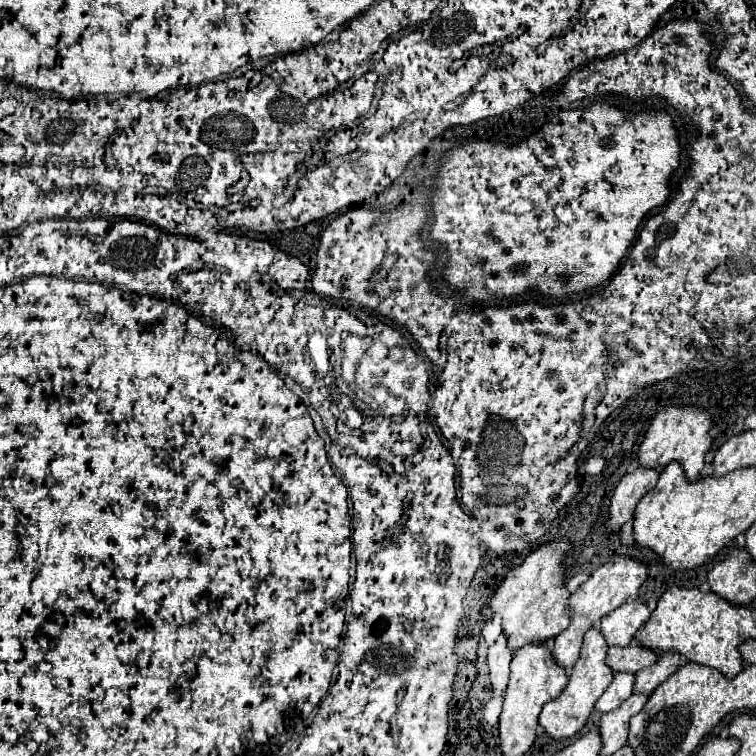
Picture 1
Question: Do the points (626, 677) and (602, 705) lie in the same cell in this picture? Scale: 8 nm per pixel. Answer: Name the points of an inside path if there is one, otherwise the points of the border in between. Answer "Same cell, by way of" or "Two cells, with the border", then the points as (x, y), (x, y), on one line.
Same cell, by way of (612, 689)

